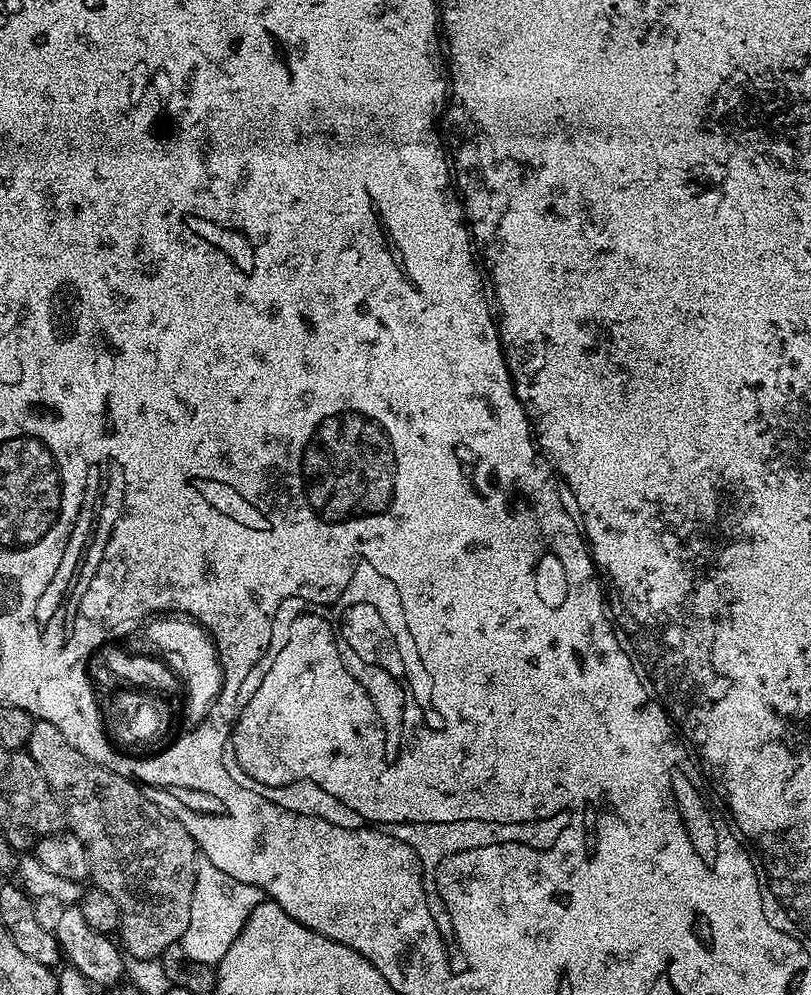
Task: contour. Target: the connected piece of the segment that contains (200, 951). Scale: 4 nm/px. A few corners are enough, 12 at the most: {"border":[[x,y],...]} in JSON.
{"border":[[197,855],[190,922],[194,962],[219,965],[261,903]]}

